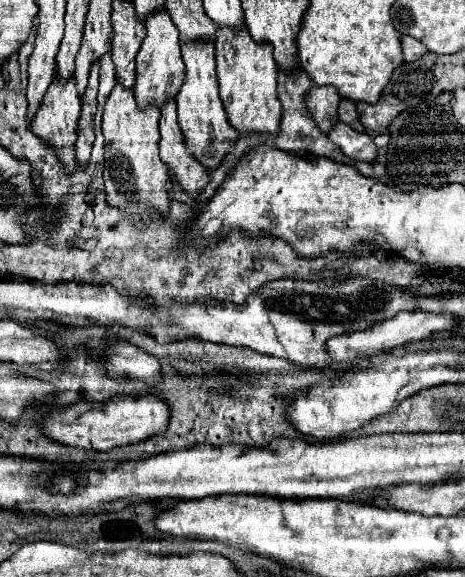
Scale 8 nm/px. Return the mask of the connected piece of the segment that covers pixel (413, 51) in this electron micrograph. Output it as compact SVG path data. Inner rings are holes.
M402 36L402 54L404 54L404 62L414 62L416 58L420 58L422 54L426 54L428 50L424 50L424 46L410 38L410 36Z

